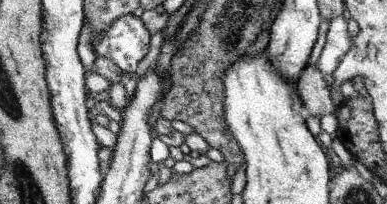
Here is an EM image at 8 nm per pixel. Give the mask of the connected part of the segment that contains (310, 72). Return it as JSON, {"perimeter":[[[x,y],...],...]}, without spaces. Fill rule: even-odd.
{"perimeter":[[[316,63],[304,67],[296,83],[297,93],[301,99],[306,115],[324,117],[334,113],[330,90],[323,78],[324,74],[317,68]]]}

